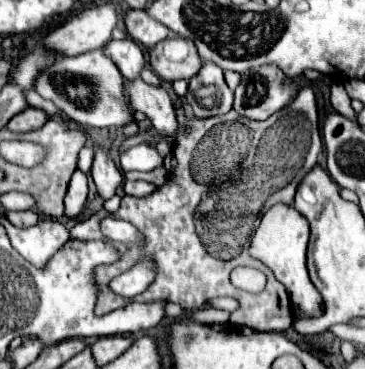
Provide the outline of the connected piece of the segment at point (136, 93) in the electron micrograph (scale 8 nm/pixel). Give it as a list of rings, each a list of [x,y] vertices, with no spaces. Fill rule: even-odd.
[[[126,81],[126,93],[132,109],[142,111],[160,135],[172,135],[178,129],[176,109],[164,89],[152,87],[144,81]]]

